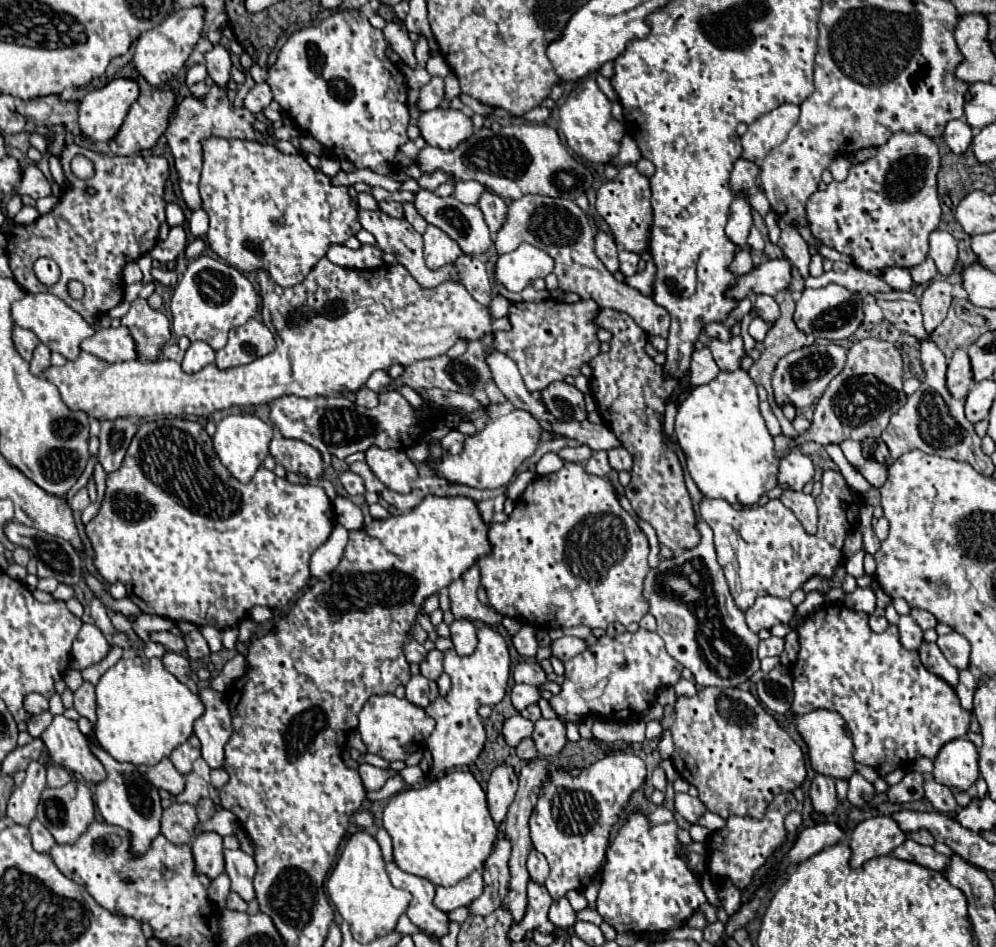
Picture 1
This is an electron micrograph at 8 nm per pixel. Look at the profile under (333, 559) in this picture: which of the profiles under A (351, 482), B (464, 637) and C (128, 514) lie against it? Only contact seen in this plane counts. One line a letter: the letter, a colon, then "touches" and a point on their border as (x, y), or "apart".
A: apart
B: apart
C: touches (315, 550)

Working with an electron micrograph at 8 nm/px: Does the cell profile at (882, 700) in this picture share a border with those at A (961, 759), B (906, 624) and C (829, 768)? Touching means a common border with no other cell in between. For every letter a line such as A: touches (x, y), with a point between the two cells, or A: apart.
A: touches (947, 742)
B: touches (901, 641)
C: touches (843, 720)

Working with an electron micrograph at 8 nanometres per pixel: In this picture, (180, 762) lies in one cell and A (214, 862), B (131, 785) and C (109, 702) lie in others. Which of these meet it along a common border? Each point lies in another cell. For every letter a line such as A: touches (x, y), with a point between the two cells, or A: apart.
A: apart
B: apart
C: touches (177, 746)

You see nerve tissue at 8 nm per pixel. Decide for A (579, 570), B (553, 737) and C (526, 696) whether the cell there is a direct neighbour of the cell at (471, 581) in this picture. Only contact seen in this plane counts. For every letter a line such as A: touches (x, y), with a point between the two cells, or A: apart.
A: touches (496, 610)
B: apart
C: apart

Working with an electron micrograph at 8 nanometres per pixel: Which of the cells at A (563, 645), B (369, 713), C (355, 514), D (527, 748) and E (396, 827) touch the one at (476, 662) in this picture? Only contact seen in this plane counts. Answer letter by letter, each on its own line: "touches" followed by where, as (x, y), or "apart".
A: apart
B: touches (434, 728)
C: apart
D: apart
E: touches (446, 771)

